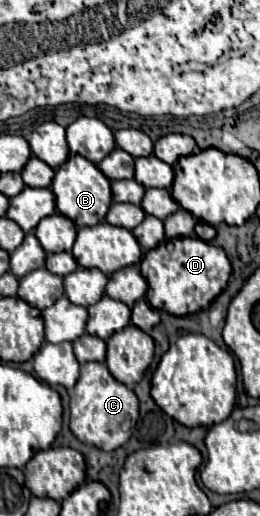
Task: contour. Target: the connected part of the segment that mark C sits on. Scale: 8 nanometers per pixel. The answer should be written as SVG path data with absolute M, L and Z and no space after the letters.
M105 363L81 365L81 377L71 393L71 423L69 423L73 435L79 441L95 445L105 451L113 451L133 435L137 417L139 417L139 401L135 391L113 379Z

